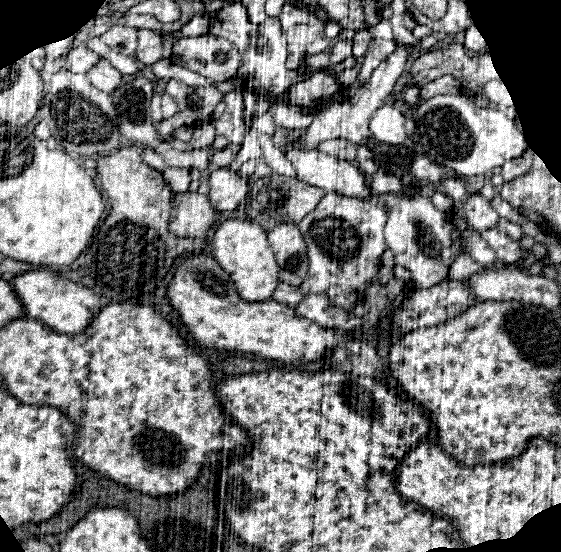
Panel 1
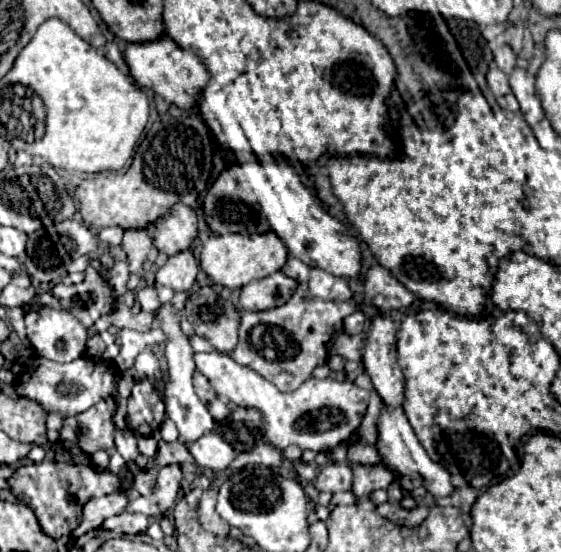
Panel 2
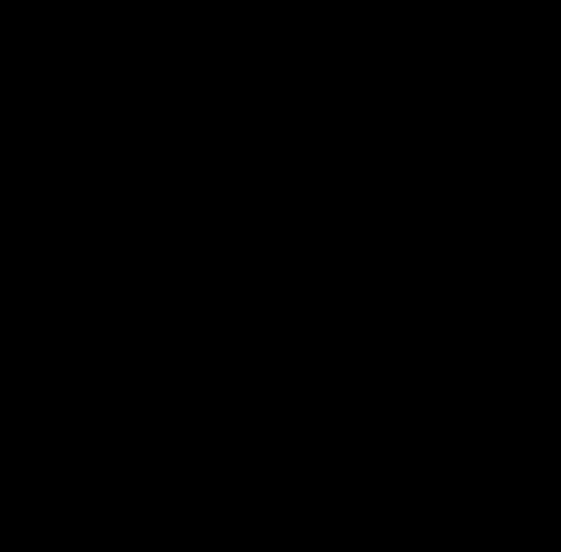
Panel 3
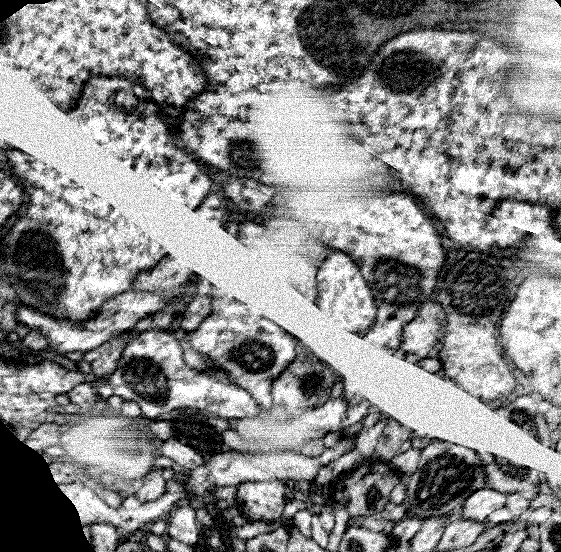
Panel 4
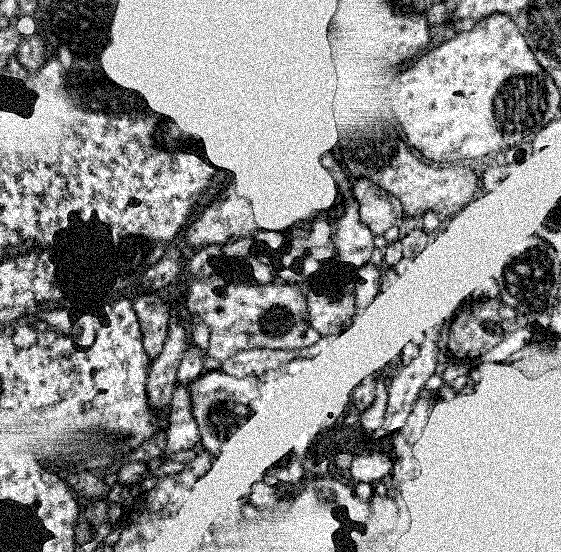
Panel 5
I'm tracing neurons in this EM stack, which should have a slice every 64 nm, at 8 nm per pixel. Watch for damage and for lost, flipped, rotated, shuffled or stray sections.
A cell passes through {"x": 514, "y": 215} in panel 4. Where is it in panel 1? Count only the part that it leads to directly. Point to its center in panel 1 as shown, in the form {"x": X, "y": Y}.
{"x": 65, "y": 305}

